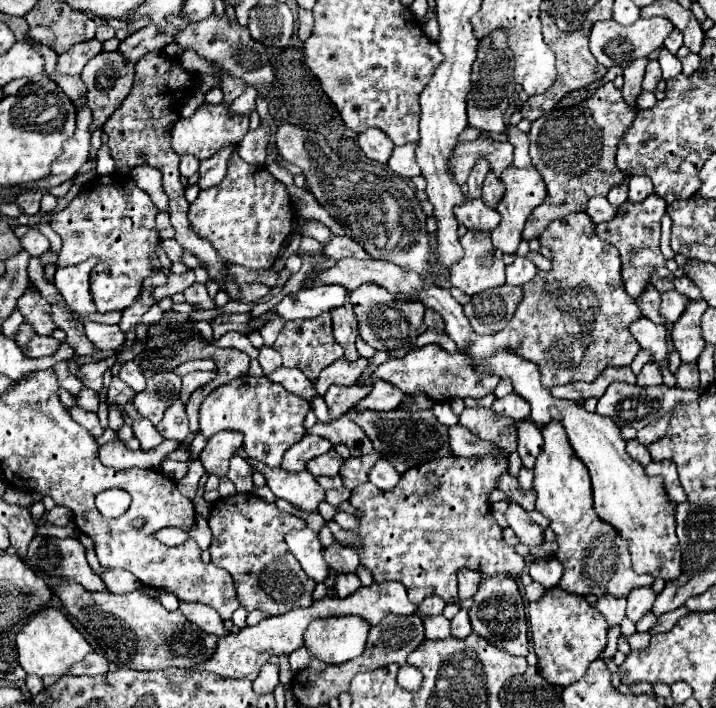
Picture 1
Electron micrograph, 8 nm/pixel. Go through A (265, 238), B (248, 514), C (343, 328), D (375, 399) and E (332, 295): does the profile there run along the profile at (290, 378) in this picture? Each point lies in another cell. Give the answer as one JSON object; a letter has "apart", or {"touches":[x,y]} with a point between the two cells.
{"A":"apart","B":"apart","C":"apart","D":"apart","E":"apart"}

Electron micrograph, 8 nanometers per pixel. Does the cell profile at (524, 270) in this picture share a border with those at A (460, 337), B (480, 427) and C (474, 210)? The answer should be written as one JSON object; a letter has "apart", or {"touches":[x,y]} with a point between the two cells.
{"A":{"touches":[531,278]},"B":"apart","C":"apart"}

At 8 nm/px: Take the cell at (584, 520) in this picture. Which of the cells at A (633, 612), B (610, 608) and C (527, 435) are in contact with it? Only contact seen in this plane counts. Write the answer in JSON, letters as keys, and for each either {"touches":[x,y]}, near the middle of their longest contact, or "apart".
{"A":{"touches":[637,587]},"B":{"touches":[612,595]},"C":{"touches":[541,448]}}

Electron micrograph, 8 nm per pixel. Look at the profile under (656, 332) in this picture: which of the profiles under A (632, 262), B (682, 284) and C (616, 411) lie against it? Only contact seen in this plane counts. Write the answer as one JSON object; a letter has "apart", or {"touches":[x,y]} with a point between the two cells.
{"A":"apart","B":"apart","C":"apart"}

